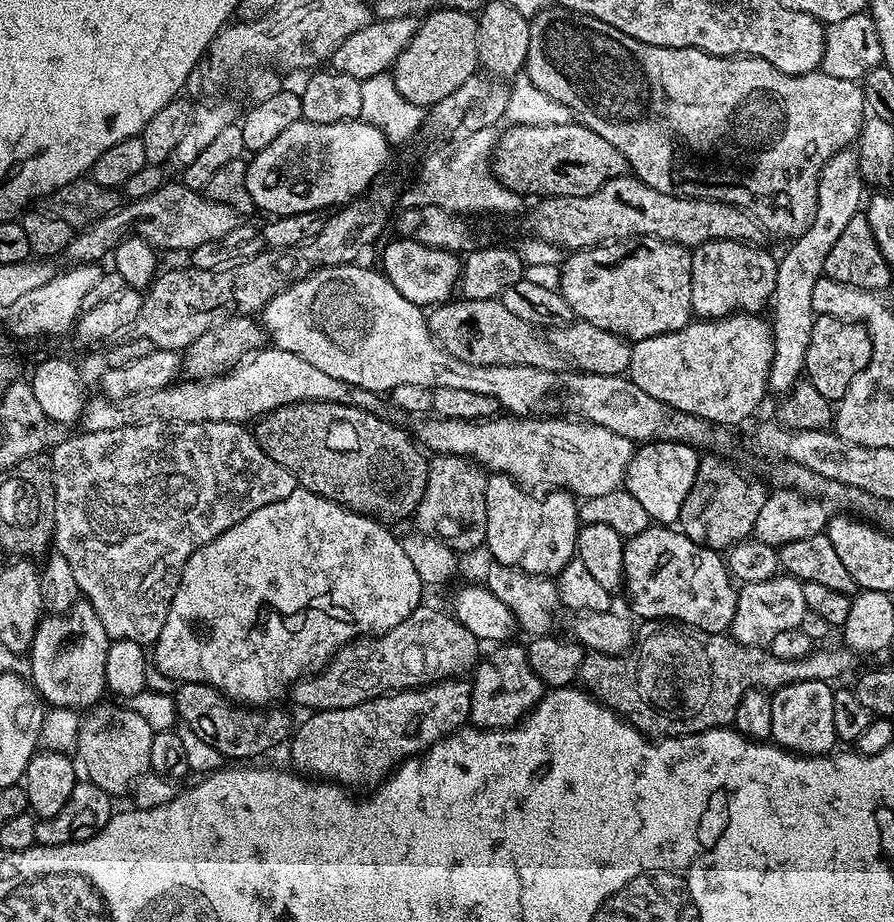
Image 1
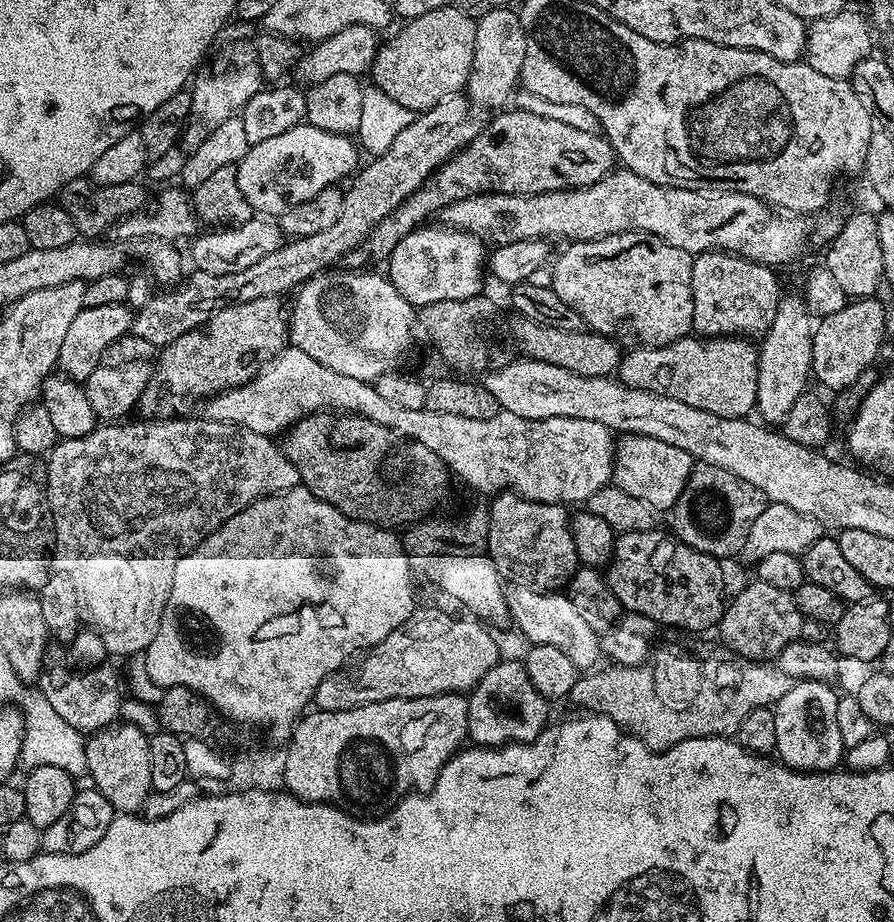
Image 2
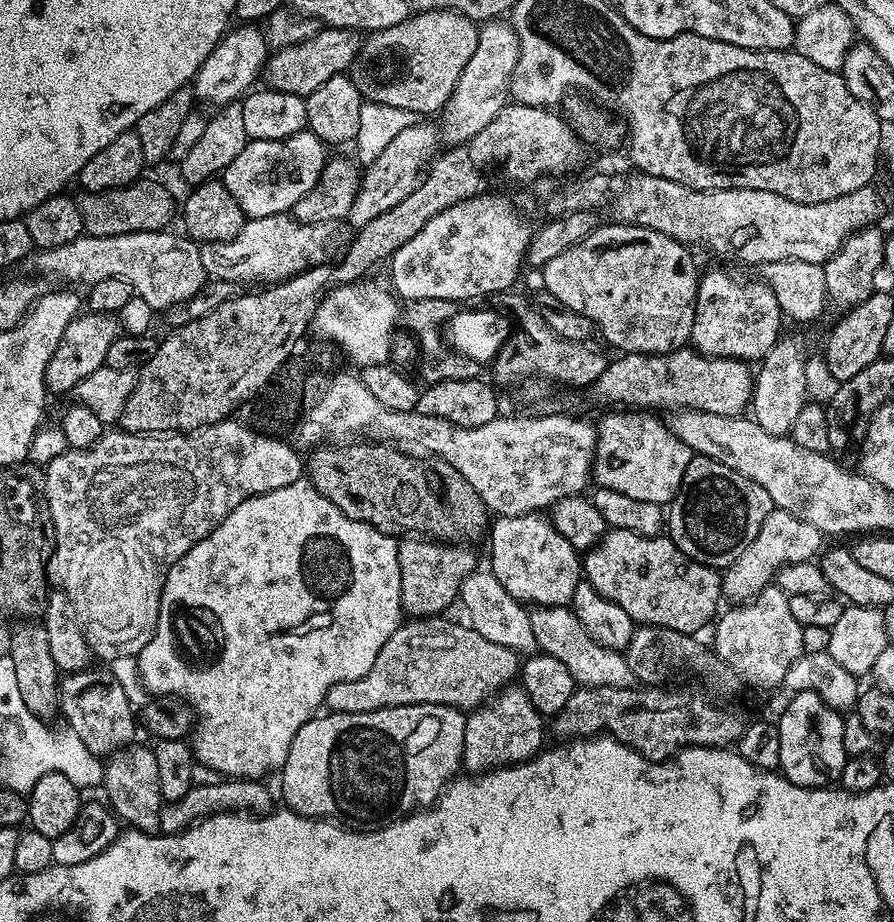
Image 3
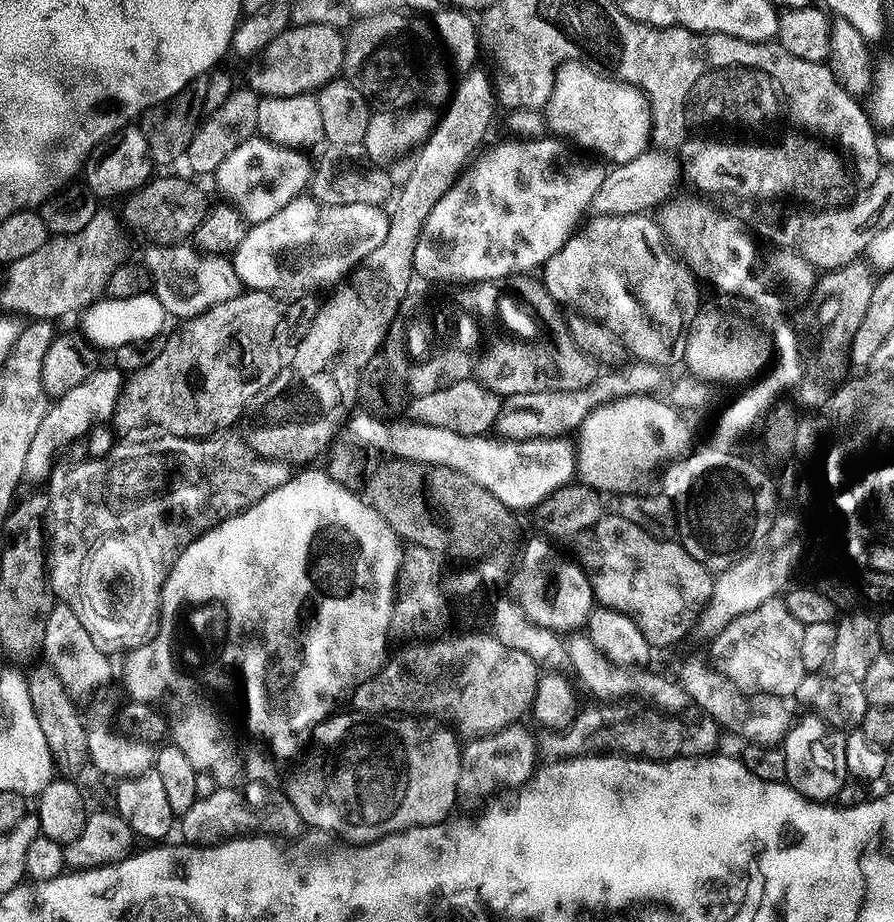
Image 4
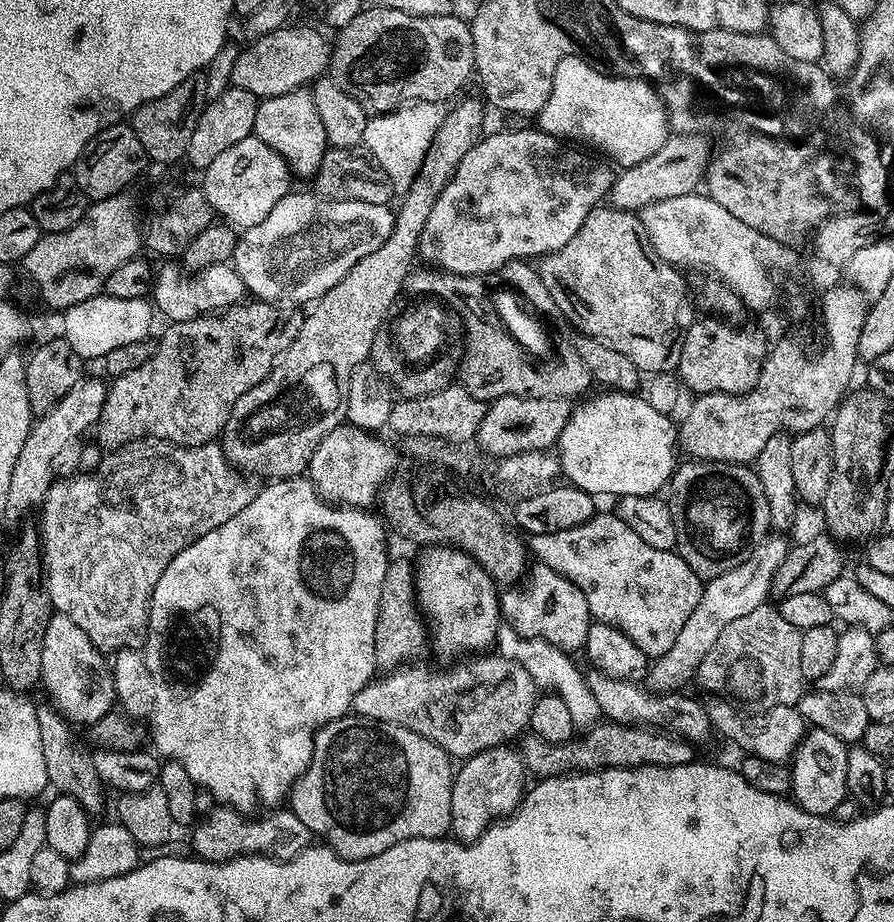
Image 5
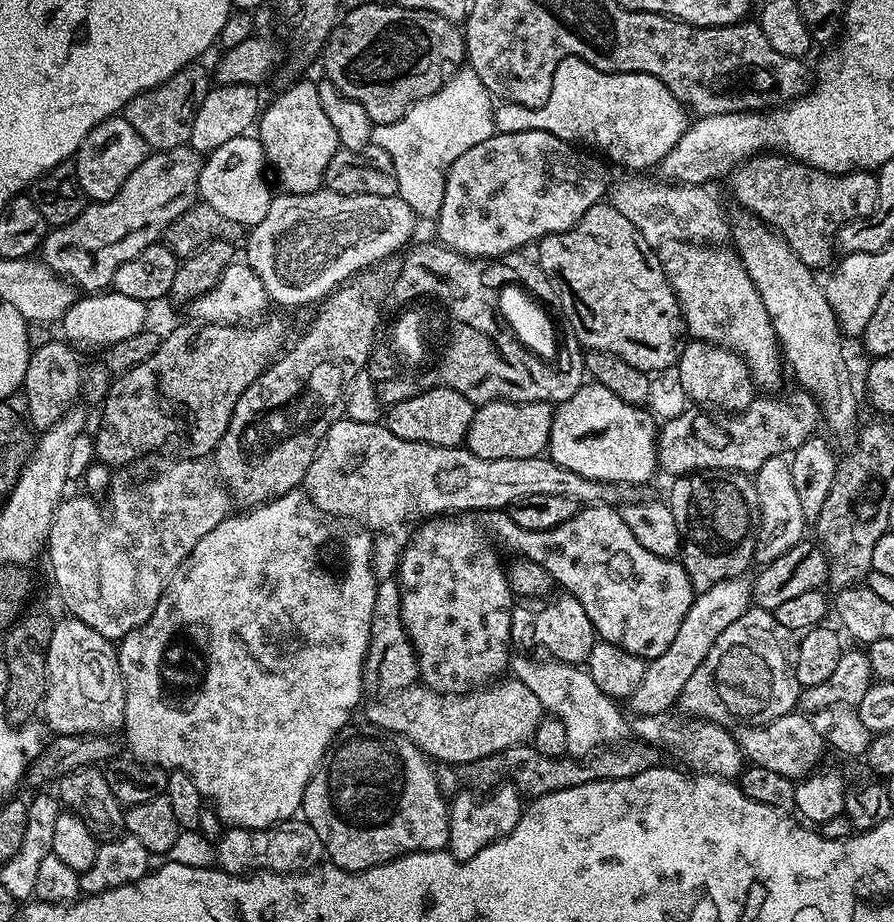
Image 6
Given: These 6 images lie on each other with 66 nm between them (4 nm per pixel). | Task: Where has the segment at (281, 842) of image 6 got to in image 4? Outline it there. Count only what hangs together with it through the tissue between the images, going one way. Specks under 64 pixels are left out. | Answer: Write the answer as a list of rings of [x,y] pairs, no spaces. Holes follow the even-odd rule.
[[[248,782],[245,788],[219,786],[206,797],[196,797],[194,806],[186,810],[178,820],[178,832],[189,844],[215,844],[221,838],[252,834],[284,834],[301,827],[298,810],[290,802],[287,791],[280,792],[271,783]]]

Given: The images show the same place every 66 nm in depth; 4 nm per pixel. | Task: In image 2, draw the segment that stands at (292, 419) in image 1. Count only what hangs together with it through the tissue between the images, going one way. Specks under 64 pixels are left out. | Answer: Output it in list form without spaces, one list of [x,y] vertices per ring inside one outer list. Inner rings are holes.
[[[331,410],[315,412],[313,416],[305,416],[303,420],[295,421],[283,433],[282,449],[286,458],[290,458],[290,462],[294,462],[294,470],[298,470],[300,484],[303,487],[308,488],[322,502],[334,506],[343,516],[348,516],[352,520],[361,520],[364,524],[374,524],[377,528],[400,530],[405,526],[411,526],[425,518],[431,517],[435,513],[432,511],[448,496],[450,473],[447,466],[442,462],[442,458],[438,458],[438,454],[434,454],[434,450],[426,450],[426,446],[422,446],[413,440],[406,440],[396,432],[391,432],[386,426],[378,426],[378,422],[370,422],[368,418],[362,418],[361,416],[337,414]]]

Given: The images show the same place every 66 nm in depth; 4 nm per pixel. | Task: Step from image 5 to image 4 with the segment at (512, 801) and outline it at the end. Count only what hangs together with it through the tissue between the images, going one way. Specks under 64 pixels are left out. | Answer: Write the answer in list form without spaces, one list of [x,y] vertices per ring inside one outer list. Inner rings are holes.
[[[524,722],[507,724],[486,736],[471,737],[460,750],[459,795],[488,798],[495,793],[492,792],[495,788],[514,790],[524,784],[538,767],[536,737],[537,733],[531,732]]]

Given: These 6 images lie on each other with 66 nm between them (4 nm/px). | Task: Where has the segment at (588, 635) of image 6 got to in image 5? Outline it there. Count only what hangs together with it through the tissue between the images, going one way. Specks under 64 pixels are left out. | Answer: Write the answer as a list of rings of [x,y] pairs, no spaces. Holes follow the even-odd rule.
[[[539,562],[531,565],[526,579],[519,587],[501,595],[500,607],[503,615],[512,619],[509,620],[511,627],[517,632],[550,642],[569,654],[576,654],[579,648],[581,651],[587,645],[588,631],[594,622],[592,611],[588,609],[586,594],[582,594],[580,587],[570,578]]]

